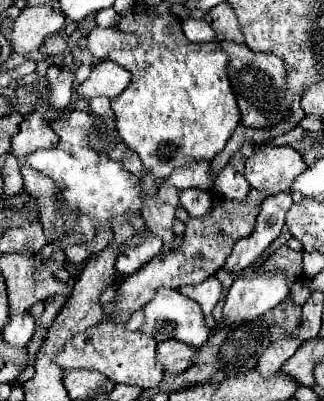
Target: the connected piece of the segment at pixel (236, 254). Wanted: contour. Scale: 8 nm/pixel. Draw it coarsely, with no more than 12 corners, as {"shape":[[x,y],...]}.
{"shape":[[292,196],[260,204],[254,232],[234,244],[224,270],[242,272],[280,236]]}

